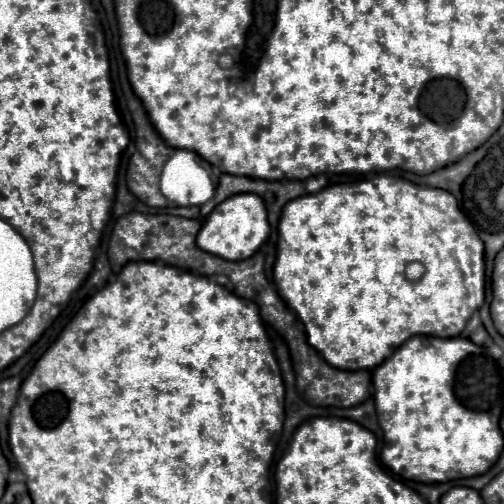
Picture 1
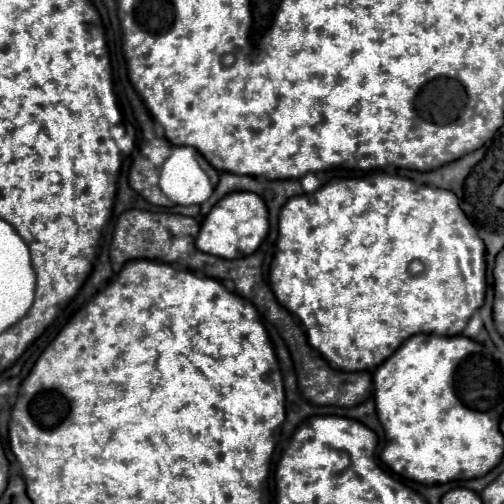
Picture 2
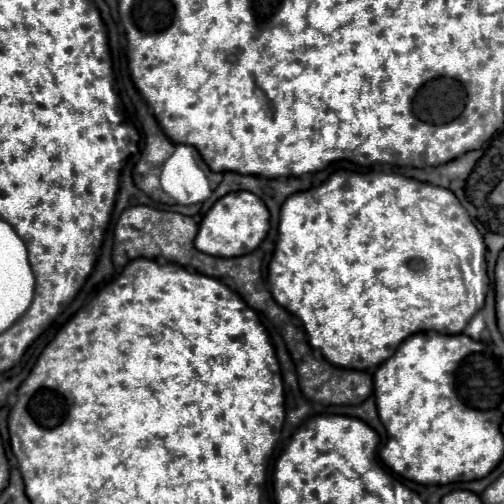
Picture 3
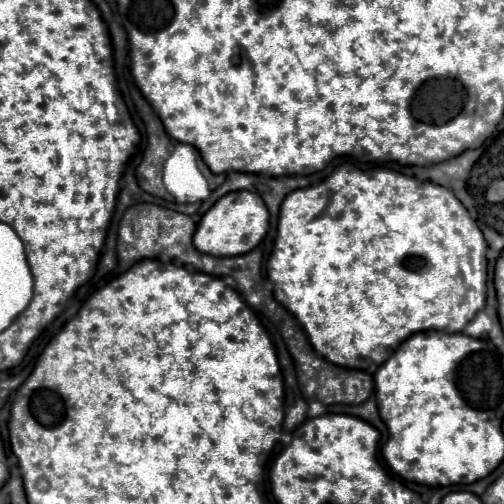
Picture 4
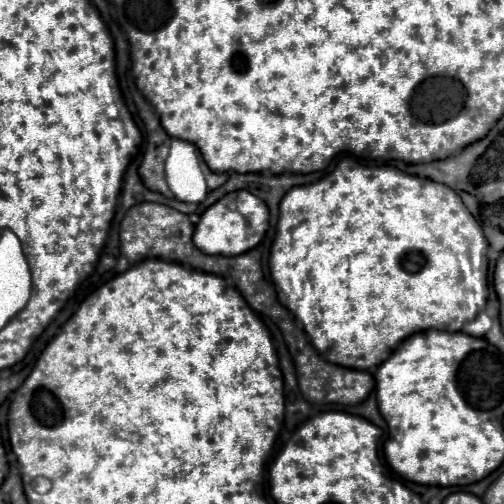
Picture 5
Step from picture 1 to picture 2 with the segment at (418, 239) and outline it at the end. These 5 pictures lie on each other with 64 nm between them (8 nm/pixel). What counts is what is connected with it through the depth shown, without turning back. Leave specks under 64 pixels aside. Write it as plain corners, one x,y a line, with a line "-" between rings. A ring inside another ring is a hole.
374,174
366,178
334,178
332,182
324,184
312,194
302,194
302,196
292,196
280,212
280,224
278,224
280,236
277,239
277,252
270,264
270,286
276,296
276,300
296,314
308,334
308,342
322,352
322,356
340,370
346,372
356,372
356,370
372,370
380,366
392,352
410,336
428,332
428,334
440,334
440,336
456,336
460,334
470,316
482,306
484,302
484,272
486,272
486,262
484,262
484,242
480,240
476,228
472,222
466,218
466,214
460,208
460,202
454,192
450,190
436,190
436,187
418,184
408,178
400,178
396,174
-
412,260
422,260
424,262
424,272
418,276
408,272
408,264

